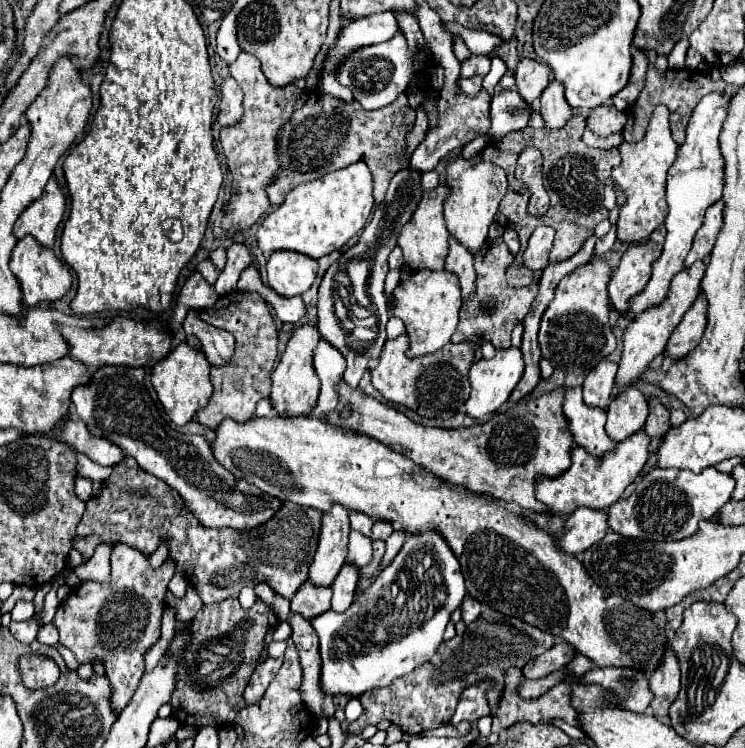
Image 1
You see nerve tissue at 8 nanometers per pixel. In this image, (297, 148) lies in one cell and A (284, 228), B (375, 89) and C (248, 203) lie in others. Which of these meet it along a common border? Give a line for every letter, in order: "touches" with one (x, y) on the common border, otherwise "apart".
A: touches (332, 172)
B: touches (377, 108)
C: touches (276, 152)

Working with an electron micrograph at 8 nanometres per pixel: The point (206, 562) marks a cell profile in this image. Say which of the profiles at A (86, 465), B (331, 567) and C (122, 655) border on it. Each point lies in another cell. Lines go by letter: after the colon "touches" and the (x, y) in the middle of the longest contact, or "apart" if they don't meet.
A: touches (101, 485)
B: touches (316, 546)
C: touches (131, 548)

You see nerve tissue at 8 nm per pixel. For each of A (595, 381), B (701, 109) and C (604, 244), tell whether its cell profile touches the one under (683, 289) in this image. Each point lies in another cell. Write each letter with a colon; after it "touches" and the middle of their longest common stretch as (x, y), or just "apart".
A: touches (615, 375)
B: touches (663, 299)
C: apart

